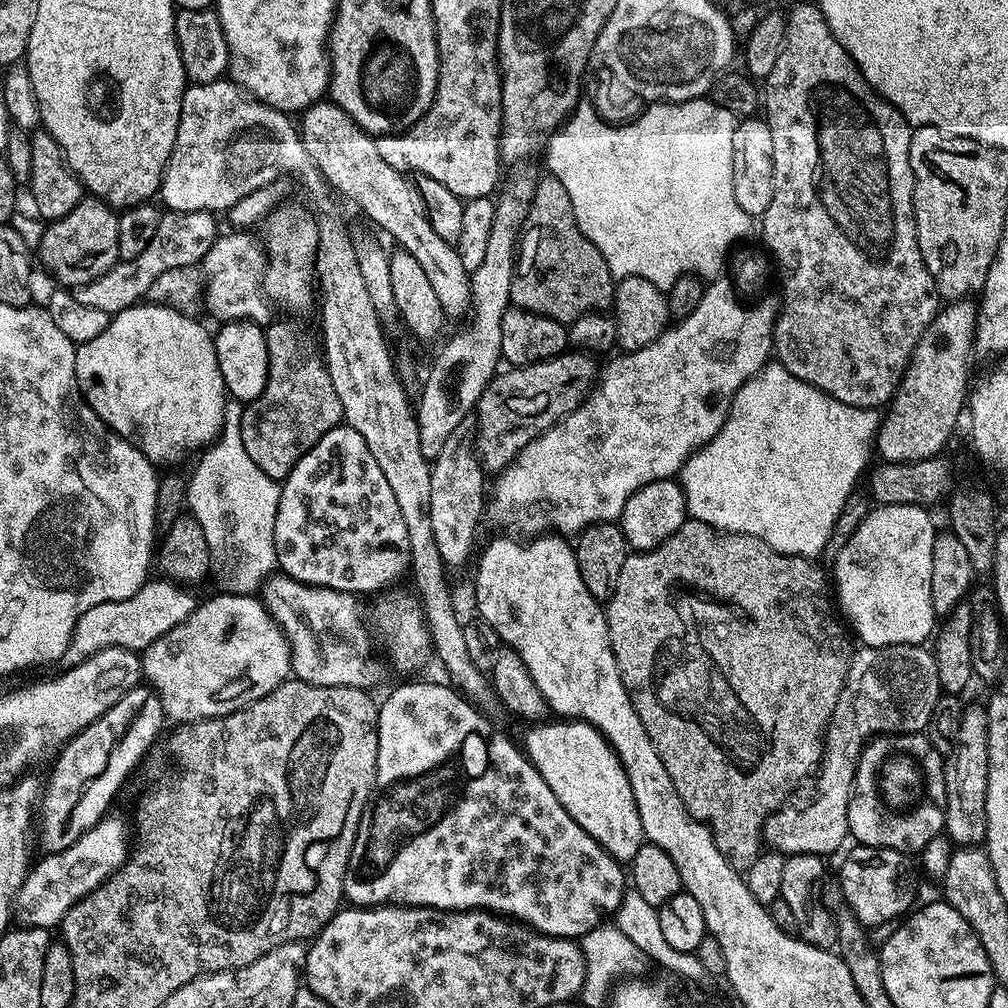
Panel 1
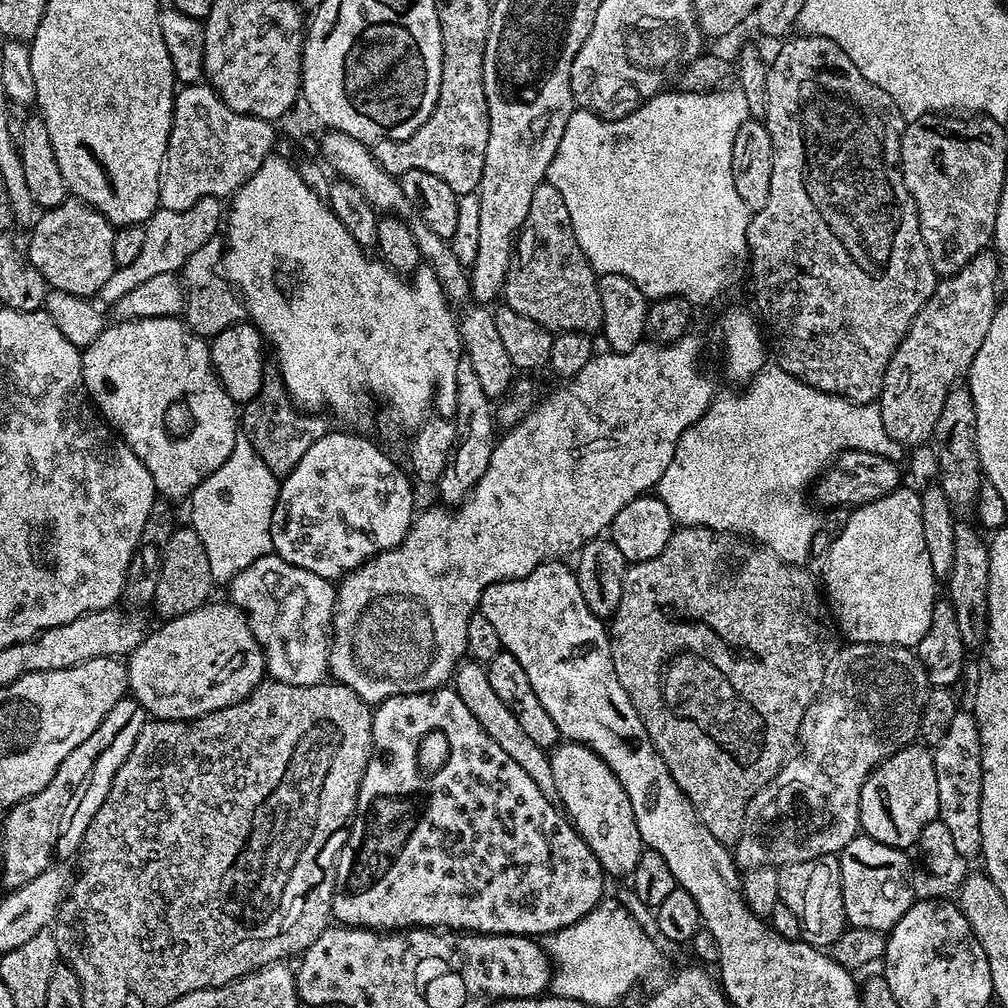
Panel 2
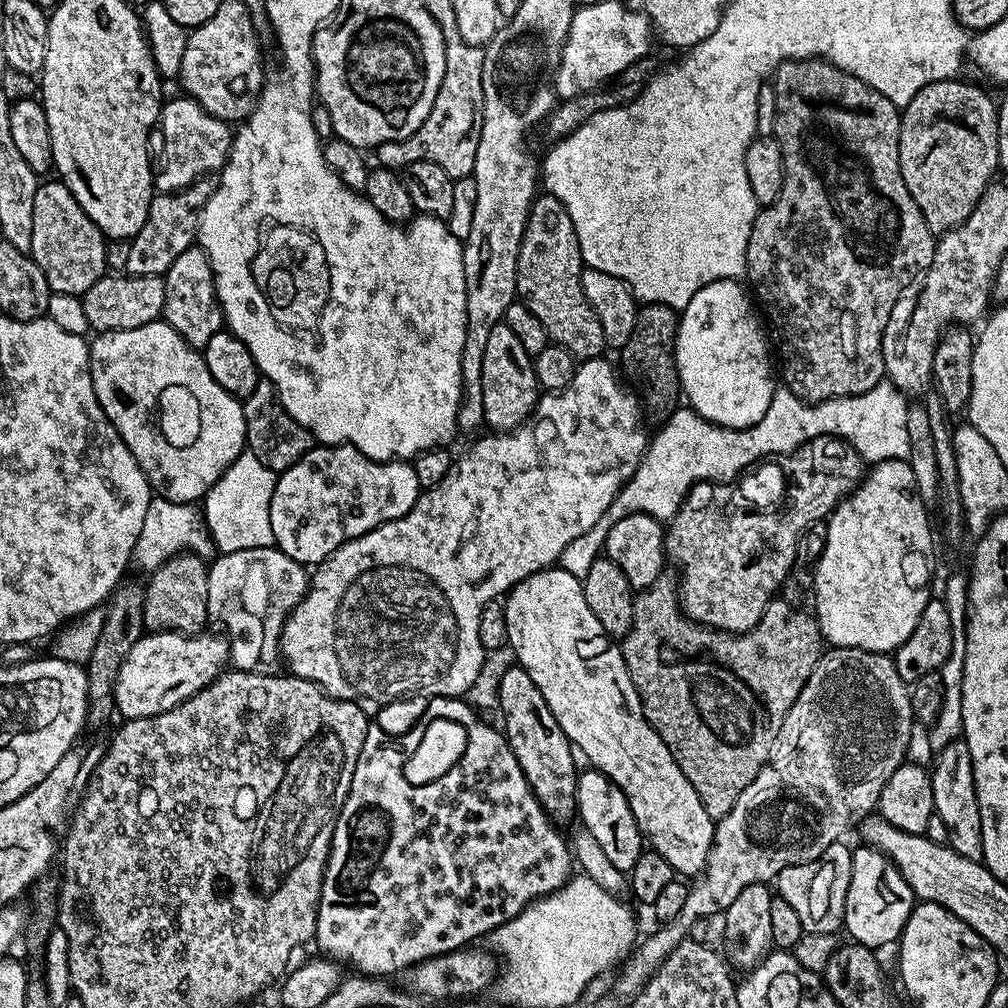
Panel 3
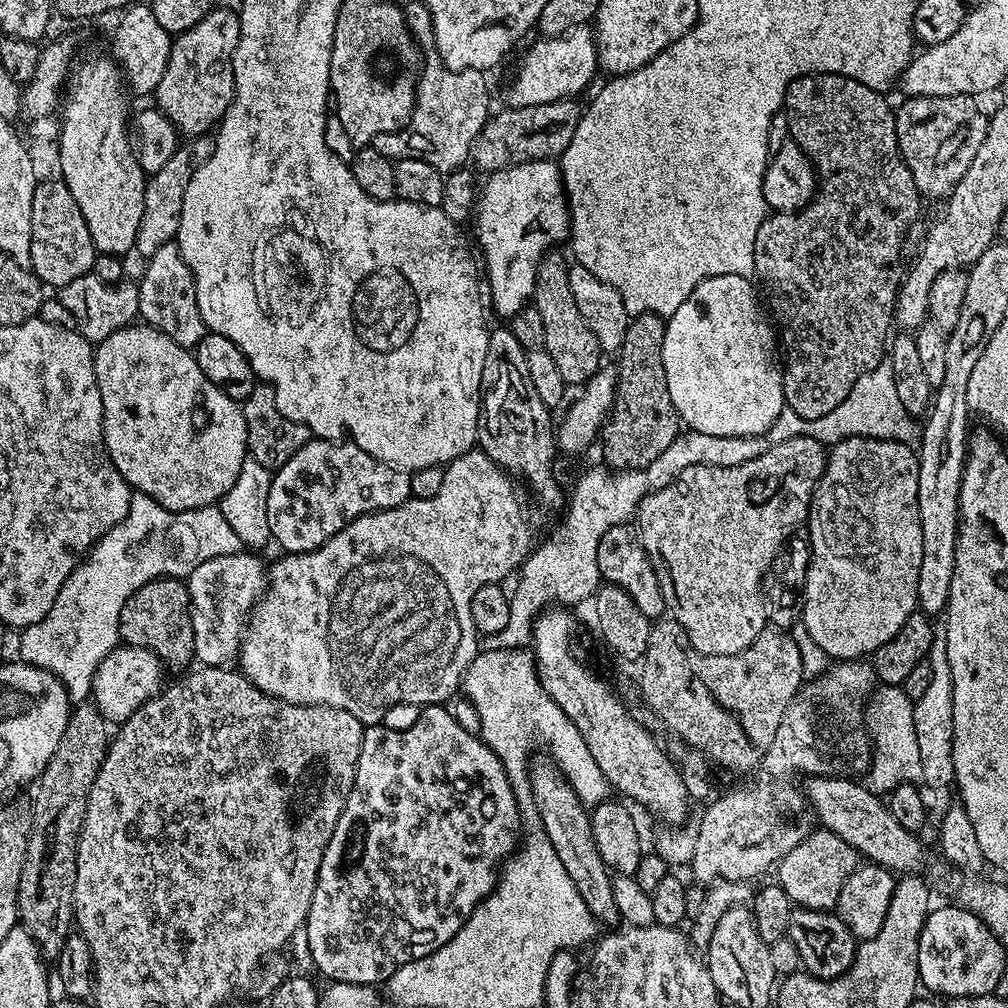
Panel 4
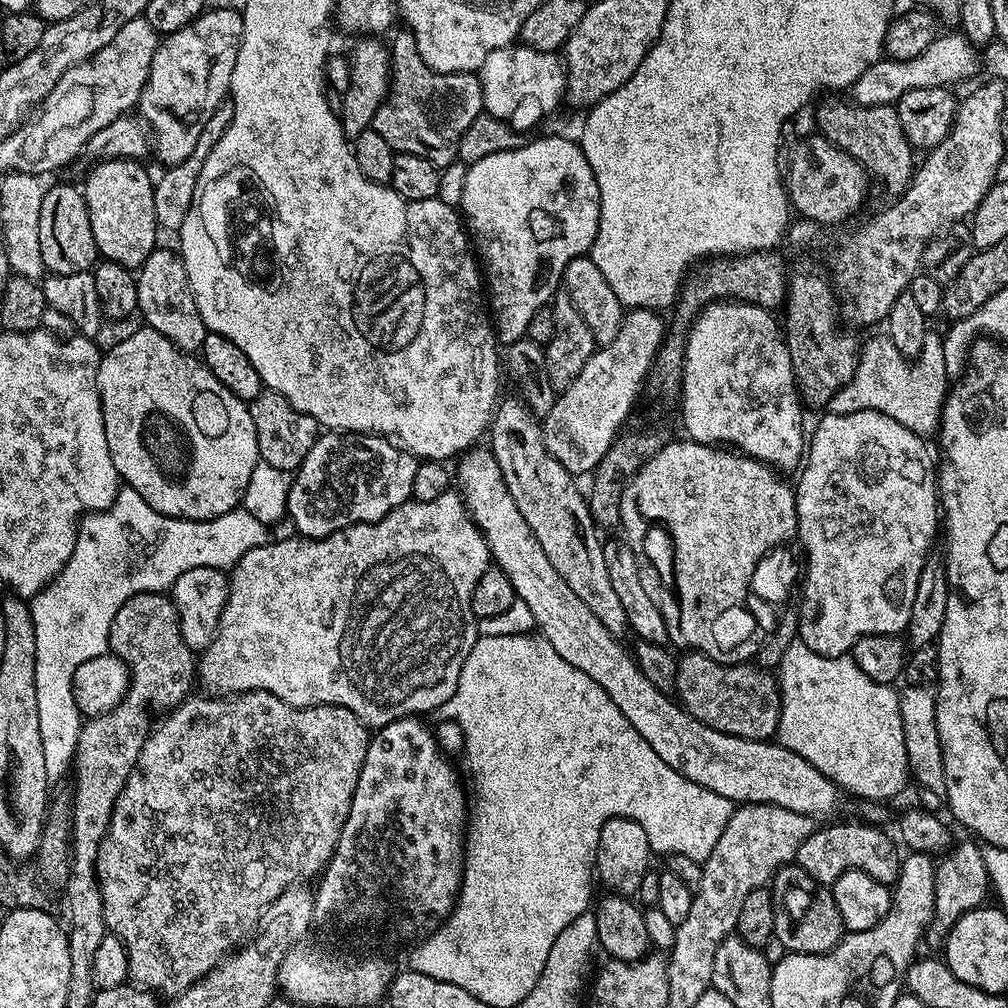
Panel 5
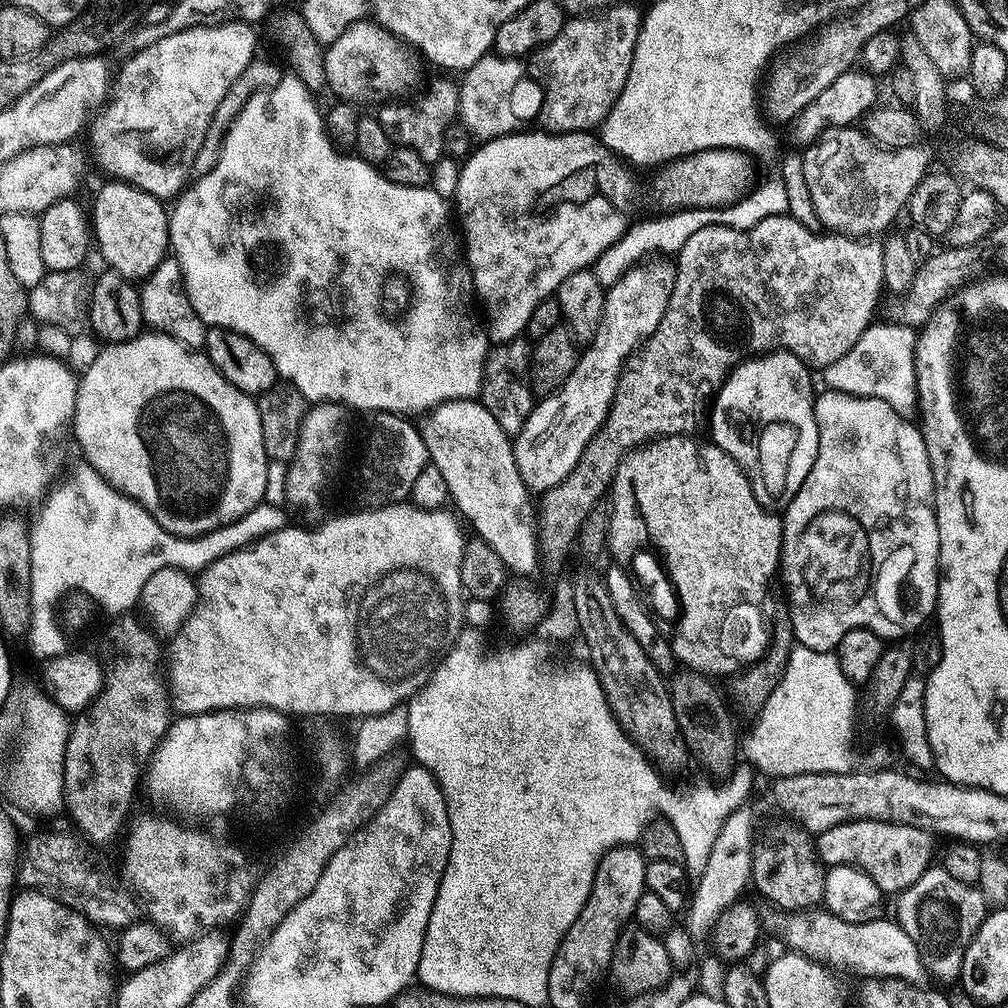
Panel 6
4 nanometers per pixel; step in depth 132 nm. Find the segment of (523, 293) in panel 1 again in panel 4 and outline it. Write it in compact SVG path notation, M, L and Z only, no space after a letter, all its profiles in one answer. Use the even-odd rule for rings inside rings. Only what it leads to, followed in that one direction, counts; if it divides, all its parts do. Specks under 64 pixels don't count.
M549 250L536 271L536 289L532 291L531 303L538 310L538 314L542 314L546 329L543 347L550 354L550 358L554 358L565 385L583 386L595 372L600 371L602 353L598 338L594 338L594 330L590 330L590 326L586 326L586 318L578 314L578 302L574 302L574 294L570 290L569 267L569 261L564 261L560 250Z

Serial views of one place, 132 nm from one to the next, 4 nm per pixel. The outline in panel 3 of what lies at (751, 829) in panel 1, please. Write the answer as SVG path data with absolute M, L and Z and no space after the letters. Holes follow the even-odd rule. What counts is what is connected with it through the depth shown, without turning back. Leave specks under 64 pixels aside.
M661 578L655 580L649 588L643 589L634 599L634 618L632 619L632 625L630 630L622 638L622 651L624 653L624 661L628 667L628 673L630 678L634 682L634 686L638 690L640 695L640 705L644 708L644 717L648 719L648 724L654 729L655 732L660 735L662 742L666 742L666 746L670 750L670 754L674 758L674 762L678 762L678 766L682 770L682 774L686 774L686 778L690 778L690 786L694 786L694 790L698 790L698 798L702 798L702 806L706 806L706 814L710 814L710 818L715 822L720 820L726 814L730 814L730 810L734 810L734 802L738 802L738 794L742 794L742 790L746 790L746 786L750 786L750 782L754 782L754 778L758 774L758 770L762 770L762 766L768 762L770 754L772 753L772 747L775 746L777 740L780 739L780 731L782 730L782 722L786 718L786 714L790 710L790 706L794 706L794 702L798 698L798 694L802 690L802 686L806 686L806 682L810 678L810 674L814 670L814 666L820 661L822 655L822 637L820 634L820 627L816 625L815 615L809 614L808 616L804 612L799 612L792 604L787 604L786 601L780 600L781 598L773 598L766 606L766 610L762 614L760 621L762 622L762 628L760 632L764 632L770 640L772 640L772 646L764 646L764 652L766 648L770 648L768 652L774 652L776 654L776 648L778 648L778 658L774 662L776 666L776 678L772 680L766 680L764 676L760 676L760 680L756 680L754 684L756 686L764 686L764 704L768 702L770 706L762 706L758 702L754 702L750 698L750 694L756 694L754 688L742 678L738 676L726 662L722 662L712 650L706 650L706 648L696 648L694 652L694 634L696 630L692 630L693 622L689 616L684 615L679 603L678 603L678 584L675 579L667 580L667 578Z

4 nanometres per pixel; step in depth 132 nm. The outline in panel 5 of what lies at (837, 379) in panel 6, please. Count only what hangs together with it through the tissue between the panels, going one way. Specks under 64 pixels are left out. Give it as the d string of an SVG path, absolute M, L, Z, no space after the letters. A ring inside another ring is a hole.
M925 331L924 345L911 362L887 335L880 334L859 345L856 369L852 377L842 386L842 390L834 394L834 398L830 398L826 408L834 414L878 410L894 418L894 422L902 422L906 430L928 438L931 437L931 432L933 435L940 427L940 411L944 409L944 398L948 395L949 387L950 377L946 370L944 342L939 331Z

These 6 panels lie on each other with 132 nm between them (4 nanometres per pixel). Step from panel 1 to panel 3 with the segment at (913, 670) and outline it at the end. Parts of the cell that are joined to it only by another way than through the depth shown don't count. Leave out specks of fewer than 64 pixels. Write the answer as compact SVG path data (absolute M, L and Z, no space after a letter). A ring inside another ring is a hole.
M829 647L827 651L821 655L820 661L814 666L814 670L810 674L806 686L802 686L802 690L798 694L794 706L790 706L790 710L782 722L780 739L777 740L775 746L772 747L772 753L770 754L768 762L762 766L762 770L758 770L754 782L750 782L750 786L746 786L746 790L742 790L742 794L738 794L738 802L734 802L734 810L730 810L730 814L726 814L720 820L715 821L716 833L712 839L708 861L706 862L703 872L701 872L698 877L698 882L696 882L700 884L693 883L691 887L689 887L686 906L682 906L682 914L678 914L678 918L667 921L663 926L660 926L657 932L650 933L645 940L643 937L643 939L639 941L638 947L627 957L626 963L623 965L623 968L625 967L624 977L616 984L617 994L624 996L623 998L635 996L636 993L647 984L651 976L660 969L660 963L662 963L682 941L689 939L691 926L694 922L715 918L714 916L719 917L722 912L722 906L727 905L729 900L738 898L738 894L742 894L742 890L746 890L746 886L775 881L779 872L786 870L786 866L805 864L814 858L818 858L822 854L822 850L826 850L826 846L837 843L837 841L843 837L840 835L851 826L852 819L854 819L854 824L857 818L863 818L869 815L869 813L879 805L882 786L886 786L886 782L890 782L890 774L894 774L894 770L898 770L901 764L905 763L913 725L914 717L912 714L912 693L910 691L910 685L902 678L902 674L898 674L895 659L893 659L891 655L882 652L862 650L861 648Z

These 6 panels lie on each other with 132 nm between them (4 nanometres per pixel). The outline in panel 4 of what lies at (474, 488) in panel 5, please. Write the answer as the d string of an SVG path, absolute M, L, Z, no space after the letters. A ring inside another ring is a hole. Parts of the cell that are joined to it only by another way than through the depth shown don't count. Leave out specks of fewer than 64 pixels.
M814 776L807 781L806 799L814 813L815 819L820 820L825 829L841 838L851 846L865 861L879 864L882 868L887 868L896 874L912 874L924 864L924 848L920 845L920 836L915 832L906 830L906 826L899 824L894 819L894 814L890 814L887 803L872 788L860 785L852 778L843 776Z

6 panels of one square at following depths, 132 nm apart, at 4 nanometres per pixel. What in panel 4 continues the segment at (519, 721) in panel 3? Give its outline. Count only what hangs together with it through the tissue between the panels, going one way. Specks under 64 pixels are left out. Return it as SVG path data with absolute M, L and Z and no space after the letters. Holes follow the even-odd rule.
M536 754L529 759L528 781L539 827L543 828L546 838L550 838L550 846L554 846L554 854L558 854L566 874L570 874L570 882L578 886L578 894L582 894L586 910L590 910L592 917L601 925L619 925L621 919L612 890L613 873L608 865L602 862L602 854L598 854L589 809L580 801L562 770L547 754Z

